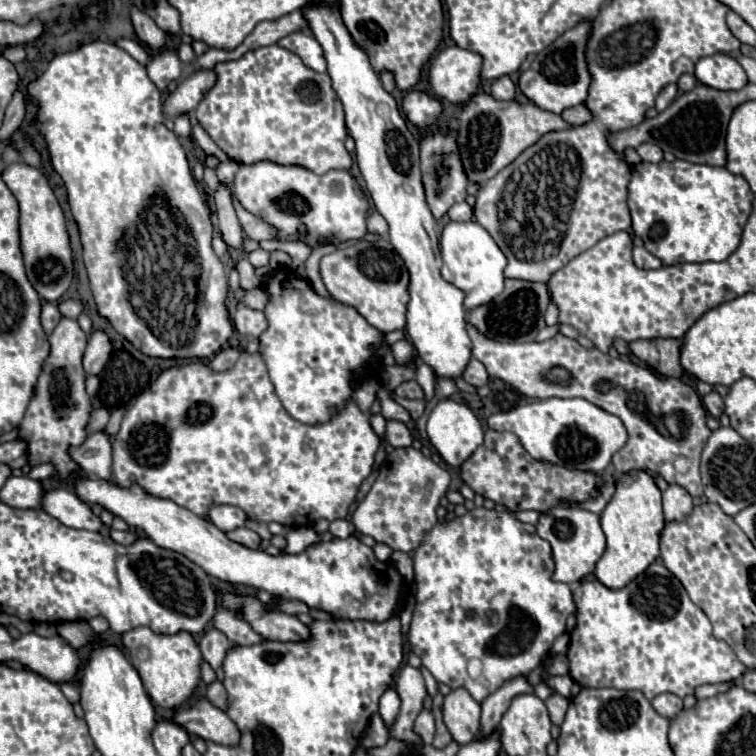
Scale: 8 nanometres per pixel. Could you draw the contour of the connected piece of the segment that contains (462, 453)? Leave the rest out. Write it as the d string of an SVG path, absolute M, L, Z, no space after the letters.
M451 398L439 400L433 406L433 410L427 418L427 434L429 434L429 440L435 446L435 450L441 454L441 458L453 468L459 468L471 456L471 452L475 452L475 448L479 444L483 444L483 428L481 428L481 422L477 420L477 416L471 412L469 406L455 402Z

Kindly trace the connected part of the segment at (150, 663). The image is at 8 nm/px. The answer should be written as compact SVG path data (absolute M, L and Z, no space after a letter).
M139 626L123 634L123 648L131 664L137 668L153 704L161 708L175 708L183 704L195 690L201 676L199 664L203 658L199 646L189 632L179 632L175 636L159 636L151 632L151 628Z

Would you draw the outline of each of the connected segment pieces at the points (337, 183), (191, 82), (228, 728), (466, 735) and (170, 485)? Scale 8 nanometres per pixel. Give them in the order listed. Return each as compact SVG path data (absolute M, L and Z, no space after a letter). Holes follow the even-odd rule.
M275 162L241 164L233 180L233 194L247 212L277 228L277 240L281 242L305 242L315 248L325 236L341 244L345 240L361 240L367 234L369 202L347 170L331 170L319 176L301 166L279 166ZM303 224L307 230L299 232Z
M203 70L187 76L179 82L177 90L169 94L169 98L163 102L163 110L167 116L179 116L183 112L191 112L197 108L199 100L215 86L217 74L215 70Z
M199 698L193 706L177 710L175 722L189 734L195 734L209 742L225 746L235 746L239 742L239 730L235 728L235 722L207 698Z
M465 688L451 690L445 696L443 720L445 720L445 726L449 728L453 740L459 742L459 746L467 744L467 740L471 740L471 736L475 736L475 732L479 732L479 728L481 728L479 718L481 718L481 706L479 706L479 702L475 702L471 698L471 694Z
M243 352L229 372L215 374L203 362L191 362L187 366L177 366L177 368L169 368L169 370L161 372L159 378L149 386L149 390L139 394L133 400L133 404L126 408L121 428L119 428L119 432L113 440L113 478L119 480L119 484L127 484L127 480L137 478L139 486L145 492L151 492L153 496L169 498L175 504L195 512L197 516L205 516L211 504L233 504L233 506L239 506L251 520L279 522L279 524L289 526L289 528L293 528L293 526L313 526L321 518L331 522L331 520L337 520L337 518L345 518L349 514L349 506L355 500L361 482L373 470L373 458L375 458L377 450L379 450L379 438L377 438L377 434L373 432L373 428L369 424L369 416L363 414L353 400L331 422L319 424L319 426L305 426L305 424L293 420L285 412L285 408L281 406L281 402L279 402L279 398L273 390L273 384L267 376L267 368L265 368L261 356Z

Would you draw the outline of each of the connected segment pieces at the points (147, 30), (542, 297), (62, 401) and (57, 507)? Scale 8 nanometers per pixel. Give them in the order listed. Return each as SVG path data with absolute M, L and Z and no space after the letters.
M135 4L131 6L131 18L139 40L143 40L151 50L159 50L165 44L165 32L151 20L151 16L143 14Z
M505 280L505 290L487 306L473 308L467 322L485 338L495 342L531 342L541 328L545 328L545 310L549 306L547 284L527 280Z
M61 318L53 334L49 336L49 344L51 354L43 364L43 372L39 374L35 396L31 398L31 404L21 422L19 438L27 440L29 444L29 464L35 466L43 462L53 462L59 476L69 476L77 468L75 464L71 464L67 448L71 444L81 444L87 438L85 426L93 410L91 400L85 392L85 376L81 366L81 358L87 346L87 334L81 330L77 320Z
M69 490L43 492L41 510L69 528L83 528L91 532L101 530L101 520L91 512L91 508L87 508L87 504L79 504L79 500L75 500L75 494Z

